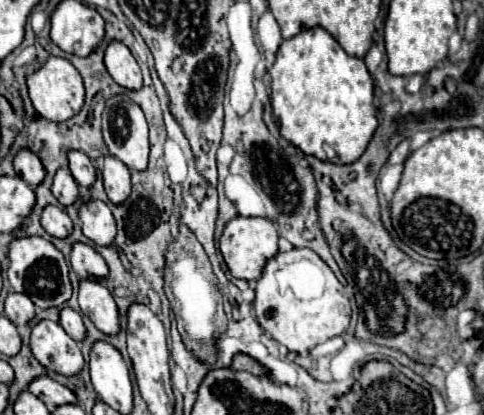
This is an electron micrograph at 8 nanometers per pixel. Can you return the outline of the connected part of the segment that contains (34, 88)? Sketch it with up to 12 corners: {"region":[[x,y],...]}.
{"region":[[50,55],[26,77],[34,109],[66,121],[84,103],[76,67]]}

